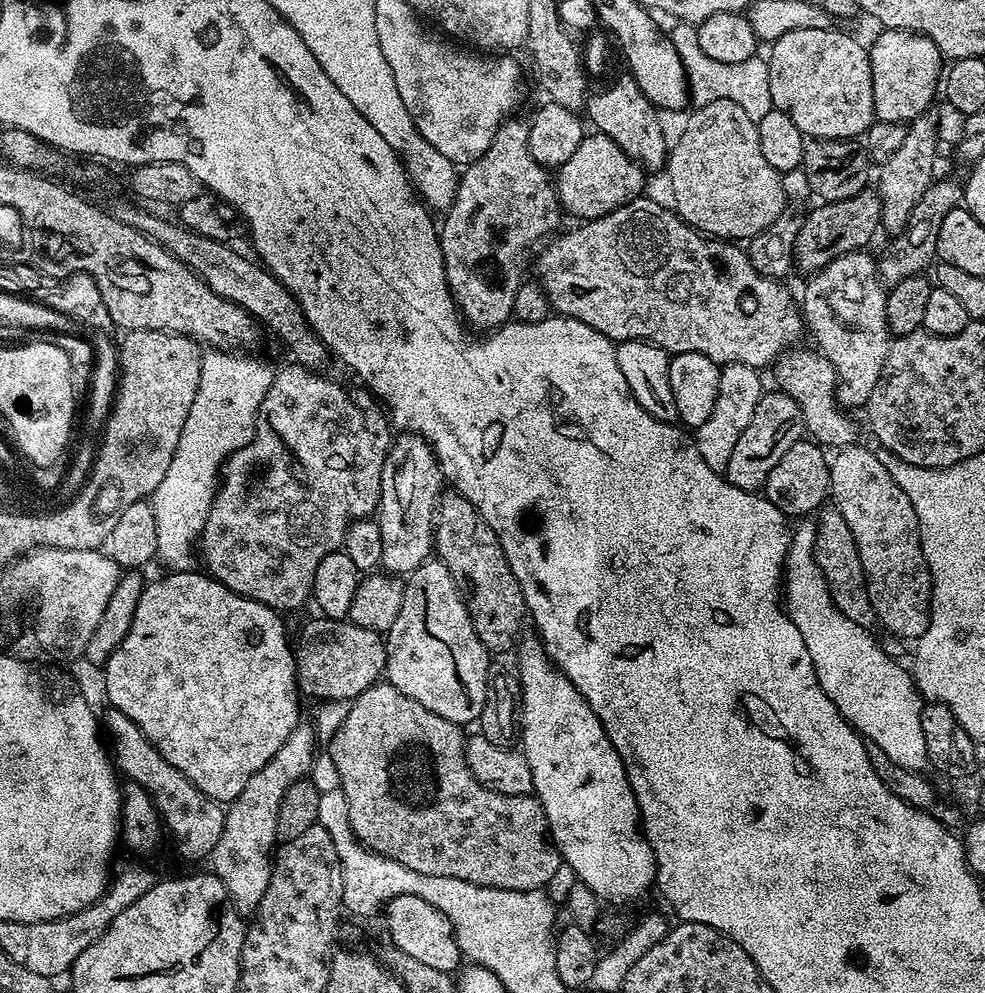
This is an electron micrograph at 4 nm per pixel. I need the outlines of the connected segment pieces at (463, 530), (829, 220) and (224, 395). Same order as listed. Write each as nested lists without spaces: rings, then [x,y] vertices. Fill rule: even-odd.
[[[455,490],[445,491],[439,500],[435,517],[434,552],[450,570],[450,578],[454,578],[456,589],[464,597],[474,634],[478,634],[489,653],[508,652],[512,647],[515,649],[516,635],[524,620],[526,624],[526,609],[518,578],[514,578],[510,562],[506,562],[506,554],[494,530],[490,530],[475,506]]]
[[[863,190],[845,200],[822,202],[801,221],[799,234],[795,242],[794,262],[807,274],[815,274],[825,268],[834,258],[867,249],[868,243],[881,231],[880,215],[882,202],[875,191]]]
[[[208,350],[203,353],[200,361],[200,385],[190,406],[190,414],[182,426],[178,450],[174,450],[174,458],[170,458],[166,478],[158,482],[158,490],[154,490],[150,497],[154,522],[158,529],[156,555],[159,563],[165,564],[165,569],[188,570],[193,567],[192,552],[194,556],[200,532],[206,526],[224,462],[232,453],[247,446],[256,433],[256,412],[262,406],[262,398],[266,398],[266,390],[270,390],[274,368],[258,357],[248,355],[252,354],[237,354],[232,350]]]

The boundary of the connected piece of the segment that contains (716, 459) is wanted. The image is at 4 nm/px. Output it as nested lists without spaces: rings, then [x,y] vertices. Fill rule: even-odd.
[[[725,364],[721,367],[718,378],[718,402],[714,402],[714,411],[702,426],[695,429],[694,447],[702,454],[702,462],[710,466],[710,470],[721,474],[730,462],[730,454],[734,454],[734,445],[742,438],[742,430],[750,426],[750,418],[754,418],[754,410],[758,407],[760,397],[764,395],[765,385],[760,385],[761,373],[745,364]]]

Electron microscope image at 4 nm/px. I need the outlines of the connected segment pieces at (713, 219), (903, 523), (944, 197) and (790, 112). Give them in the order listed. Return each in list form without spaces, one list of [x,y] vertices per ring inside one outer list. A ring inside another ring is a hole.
[[[710,102],[709,105],[697,107],[692,113],[694,114],[685,122],[680,137],[671,145],[666,161],[674,211],[701,234],[713,238],[727,238],[732,242],[747,241],[766,230],[786,211],[781,173],[776,172],[774,166],[766,162],[766,158],[762,158],[757,123],[750,120],[749,115],[737,102]]]
[[[844,446],[840,452],[830,460],[832,470],[832,486],[830,489],[834,507],[840,511],[842,518],[846,518],[846,526],[857,544],[857,552],[860,555],[865,572],[865,582],[868,585],[869,600],[873,603],[877,621],[885,624],[887,631],[905,642],[915,642],[922,634],[926,634],[928,614],[932,606],[932,579],[930,570],[926,566],[926,558],[922,554],[922,542],[920,541],[920,527],[918,526],[918,514],[914,514],[914,506],[910,498],[894,482],[890,470],[886,470],[884,460],[868,448],[861,446]]]
[[[957,180],[933,181],[922,198],[915,203],[907,218],[907,224],[902,231],[897,233],[891,240],[892,244],[887,248],[882,258],[877,261],[877,276],[881,283],[887,287],[897,285],[904,278],[923,275],[937,259],[938,233],[941,230],[943,219],[951,209],[957,208],[963,201],[963,185]]]
[[[827,28],[826,30],[794,30],[788,34],[784,34],[782,38],[773,41],[771,45],[770,56],[768,55],[767,63],[769,68],[770,83],[770,96],[773,107],[782,113],[786,113],[788,117],[798,126],[801,133],[805,137],[811,139],[822,139],[822,140],[840,140],[840,141],[851,141],[853,138],[863,137],[864,133],[867,132],[868,128],[874,122],[876,111],[874,110],[874,86],[872,85],[872,64],[868,61],[869,49],[864,48],[855,40],[852,36],[847,36],[844,32],[836,32],[837,30]]]

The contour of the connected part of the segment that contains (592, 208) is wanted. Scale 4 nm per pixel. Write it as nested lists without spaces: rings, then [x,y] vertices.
[[[599,134],[585,135],[584,141],[566,158],[554,176],[556,194],[565,213],[577,216],[577,221],[596,220],[618,210],[618,206],[637,199],[644,188],[645,169],[620,149],[618,142]]]

